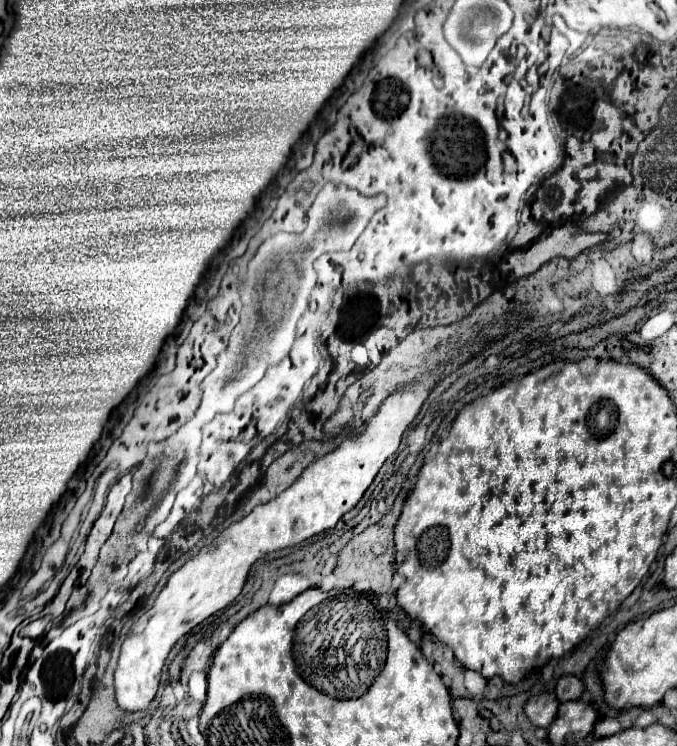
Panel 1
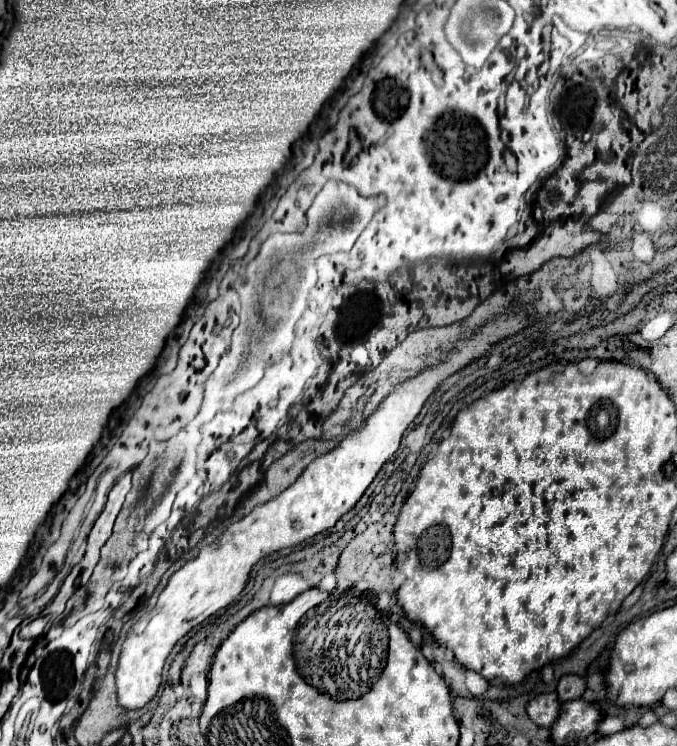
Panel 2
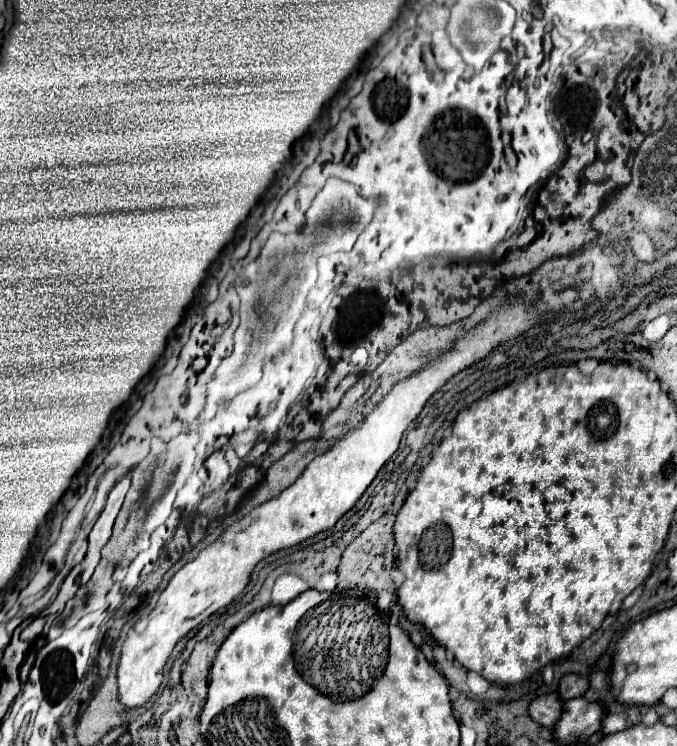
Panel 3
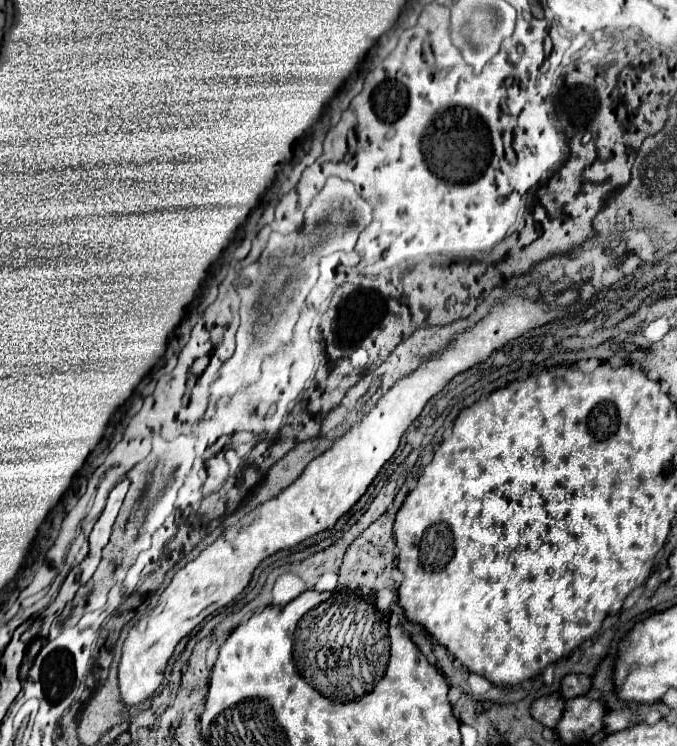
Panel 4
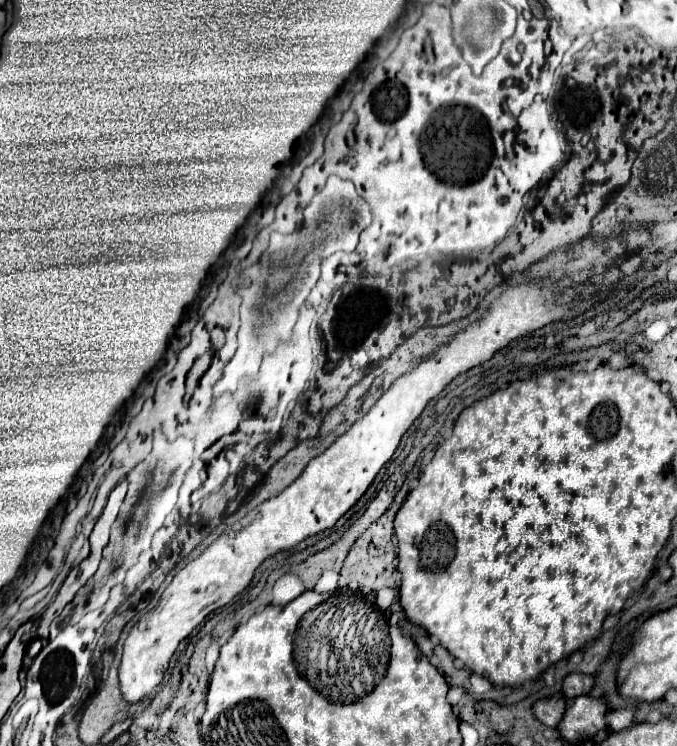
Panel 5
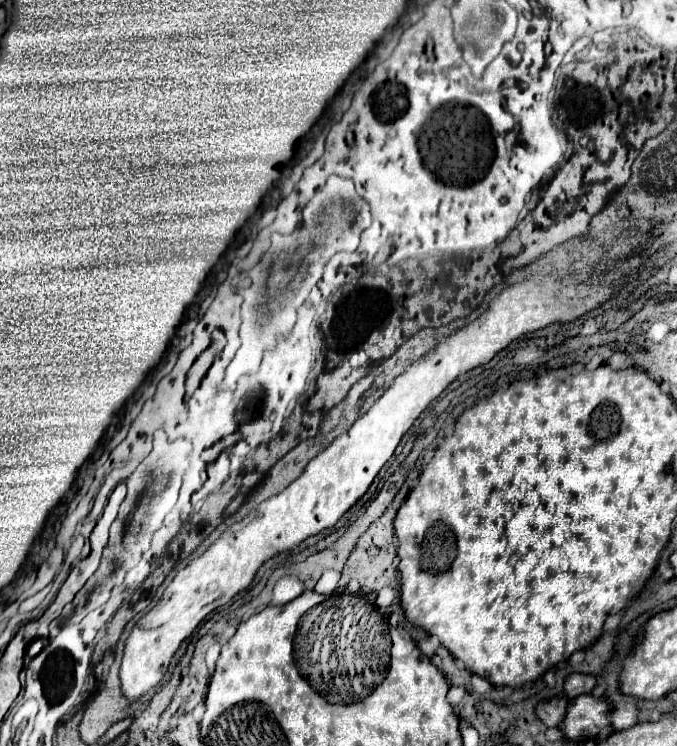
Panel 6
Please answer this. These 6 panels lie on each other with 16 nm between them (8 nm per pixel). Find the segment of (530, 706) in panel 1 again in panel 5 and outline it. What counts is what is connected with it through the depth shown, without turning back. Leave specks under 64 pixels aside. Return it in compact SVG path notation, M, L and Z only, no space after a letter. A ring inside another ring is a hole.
M552 696L536 702L534 714L540 722L544 722L548 728L556 728L566 712L566 698L564 696Z

